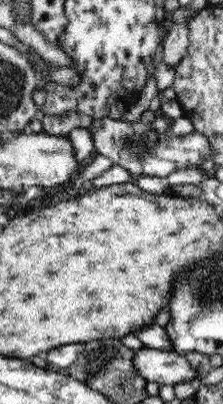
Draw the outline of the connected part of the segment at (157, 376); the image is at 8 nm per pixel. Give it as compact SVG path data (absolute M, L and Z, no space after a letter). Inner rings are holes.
M139 348L134 352L134 368L146 382L174 386L178 382L189 381L197 384L202 378L197 376L197 369L191 367L184 355L175 351Z

